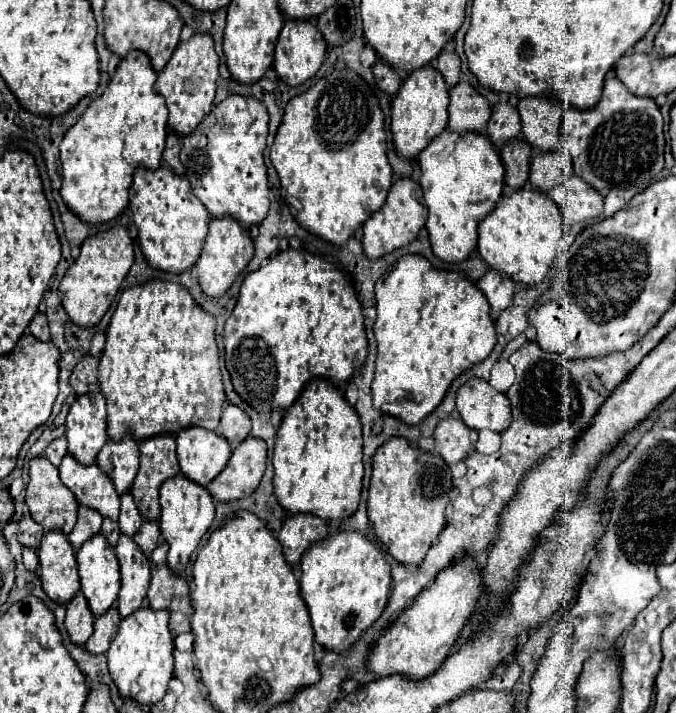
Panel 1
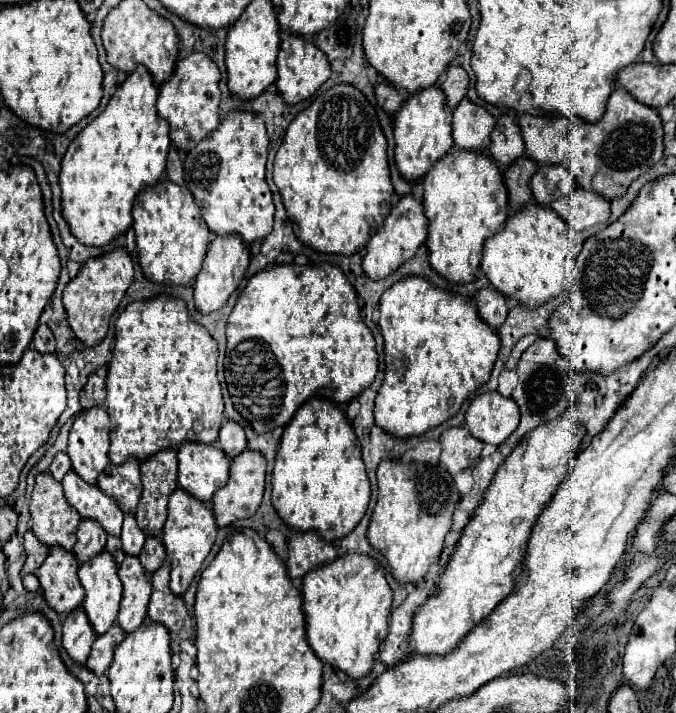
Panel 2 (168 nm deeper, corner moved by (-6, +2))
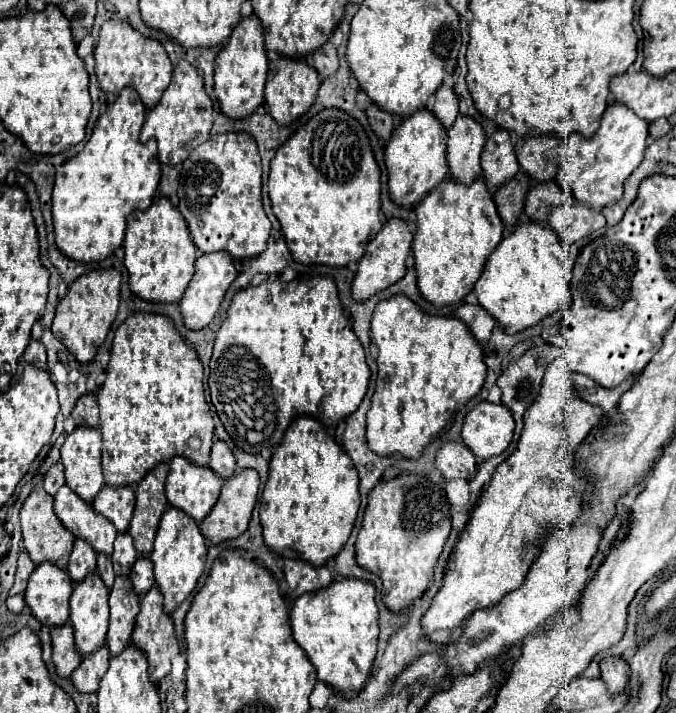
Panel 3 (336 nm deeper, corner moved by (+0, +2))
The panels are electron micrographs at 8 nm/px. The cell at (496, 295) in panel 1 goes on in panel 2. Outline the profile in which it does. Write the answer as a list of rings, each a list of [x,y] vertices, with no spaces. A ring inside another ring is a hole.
[[[492,287],[478,291],[474,297],[474,303],[478,307],[480,319],[490,325],[492,329],[498,329],[504,323],[504,317],[508,315],[508,299],[500,293],[496,293]]]

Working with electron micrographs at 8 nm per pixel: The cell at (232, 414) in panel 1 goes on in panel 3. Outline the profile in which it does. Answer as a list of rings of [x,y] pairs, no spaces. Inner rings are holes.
[[[222,439],[214,441],[208,467],[214,469],[224,479],[228,479],[228,477],[234,475],[234,471],[236,471],[236,457],[234,457],[234,453],[230,451],[230,447]]]

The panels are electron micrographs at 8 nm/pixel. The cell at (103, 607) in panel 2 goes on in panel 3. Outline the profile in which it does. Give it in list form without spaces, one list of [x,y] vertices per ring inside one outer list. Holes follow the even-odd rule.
[[[96,571],[74,587],[70,597],[70,621],[74,627],[76,649],[82,655],[88,655],[106,641],[110,615],[108,587]]]

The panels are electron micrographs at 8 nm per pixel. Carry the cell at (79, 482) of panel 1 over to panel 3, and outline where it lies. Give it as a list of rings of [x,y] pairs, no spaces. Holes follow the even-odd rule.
[[[68,485],[60,487],[54,495],[54,511],[64,527],[68,527],[76,537],[90,541],[92,547],[100,553],[112,553],[112,543],[116,537],[114,523],[96,513],[94,507],[72,493]]]

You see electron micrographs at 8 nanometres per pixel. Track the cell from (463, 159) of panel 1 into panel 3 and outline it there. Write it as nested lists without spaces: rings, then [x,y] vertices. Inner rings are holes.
[[[448,175],[414,207],[414,211],[418,217],[418,229],[412,251],[422,295],[438,307],[462,301],[472,291],[488,255],[504,235],[504,225],[486,181],[476,177],[470,185],[464,185]]]

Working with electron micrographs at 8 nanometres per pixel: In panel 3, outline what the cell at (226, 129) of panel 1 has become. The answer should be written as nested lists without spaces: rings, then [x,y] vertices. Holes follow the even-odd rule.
[[[246,131],[212,135],[198,149],[190,153],[190,157],[182,163],[180,187],[178,187],[178,197],[180,197],[178,209],[188,221],[194,245],[200,249],[200,253],[212,253],[212,251],[224,249],[234,259],[246,259],[246,257],[256,257],[266,249],[266,241],[270,235],[270,219],[266,217],[262,207],[260,179],[262,179],[262,167],[260,167],[258,147],[254,137],[248,135]]]

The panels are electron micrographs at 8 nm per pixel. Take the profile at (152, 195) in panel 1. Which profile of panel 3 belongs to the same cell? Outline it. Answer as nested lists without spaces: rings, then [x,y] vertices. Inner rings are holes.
[[[162,195],[148,209],[128,215],[124,265],[130,273],[128,283],[138,297],[156,303],[180,301],[188,281],[194,275],[194,261],[198,257],[198,249],[194,247],[186,223],[188,221],[184,221],[182,213],[172,205],[172,201]]]

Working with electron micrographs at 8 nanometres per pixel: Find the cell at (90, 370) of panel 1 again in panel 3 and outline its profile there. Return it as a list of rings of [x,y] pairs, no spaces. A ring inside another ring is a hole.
[[[86,393],[82,395],[74,409],[72,409],[72,419],[76,421],[76,425],[84,425],[84,427],[98,427],[98,405],[96,405],[96,397],[94,393]]]

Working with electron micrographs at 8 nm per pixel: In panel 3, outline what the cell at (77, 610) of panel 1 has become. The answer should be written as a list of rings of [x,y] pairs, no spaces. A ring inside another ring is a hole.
[[[70,623],[58,625],[52,629],[52,659],[58,675],[70,677],[70,673],[80,665],[82,655],[74,647],[74,631]]]

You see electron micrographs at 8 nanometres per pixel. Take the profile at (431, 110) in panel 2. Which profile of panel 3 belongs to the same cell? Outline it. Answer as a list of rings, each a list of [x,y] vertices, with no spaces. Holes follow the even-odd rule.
[[[420,109],[406,117],[392,133],[386,145],[386,169],[388,169],[388,185],[390,197],[398,205],[416,205],[448,175],[446,163],[446,127],[434,117],[432,111]]]

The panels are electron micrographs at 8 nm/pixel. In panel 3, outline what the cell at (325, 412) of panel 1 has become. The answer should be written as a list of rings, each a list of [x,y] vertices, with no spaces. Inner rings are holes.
[[[296,417],[270,459],[270,473],[260,499],[266,545],[278,553],[288,551],[302,557],[312,565],[324,565],[348,541],[358,507],[358,473],[350,455],[318,419]]]

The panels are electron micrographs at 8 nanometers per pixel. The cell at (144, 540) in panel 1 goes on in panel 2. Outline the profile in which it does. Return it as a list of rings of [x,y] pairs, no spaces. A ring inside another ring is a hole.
[[[148,537],[138,559],[140,559],[142,567],[146,569],[146,573],[152,575],[166,561],[166,551],[164,551],[162,541],[158,537]]]

